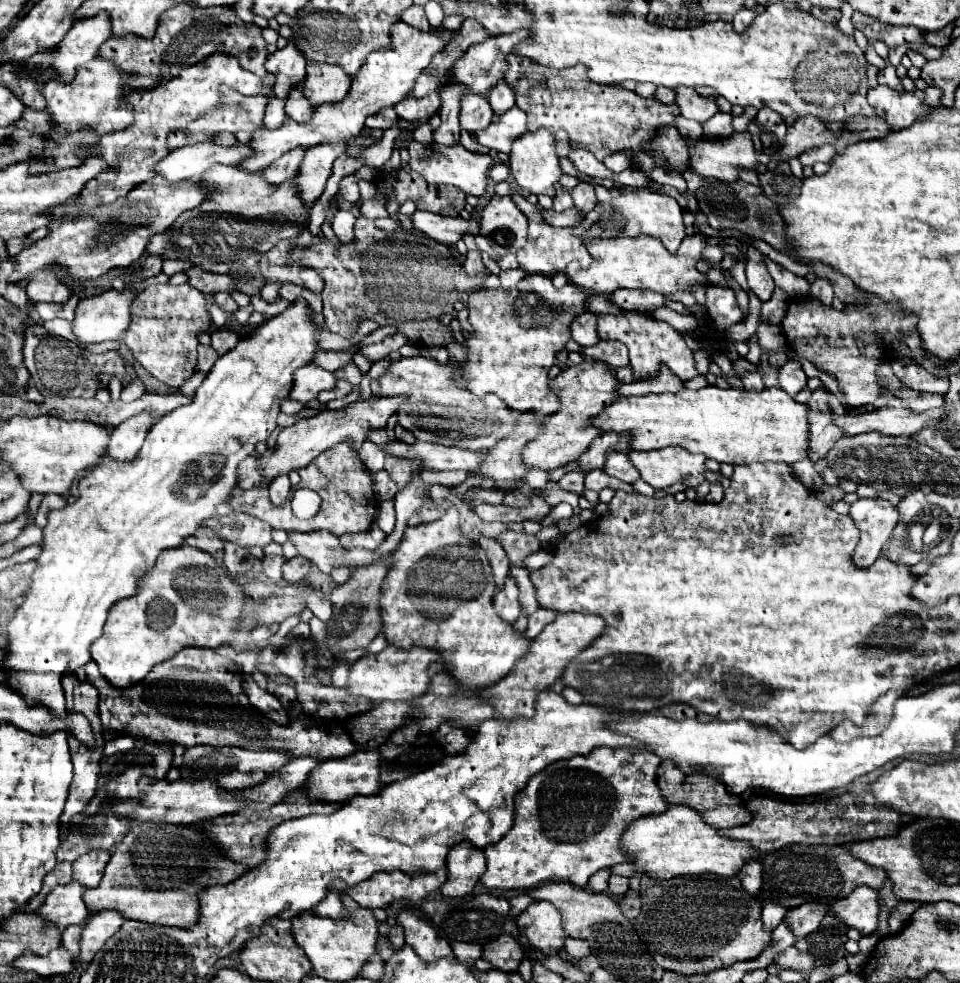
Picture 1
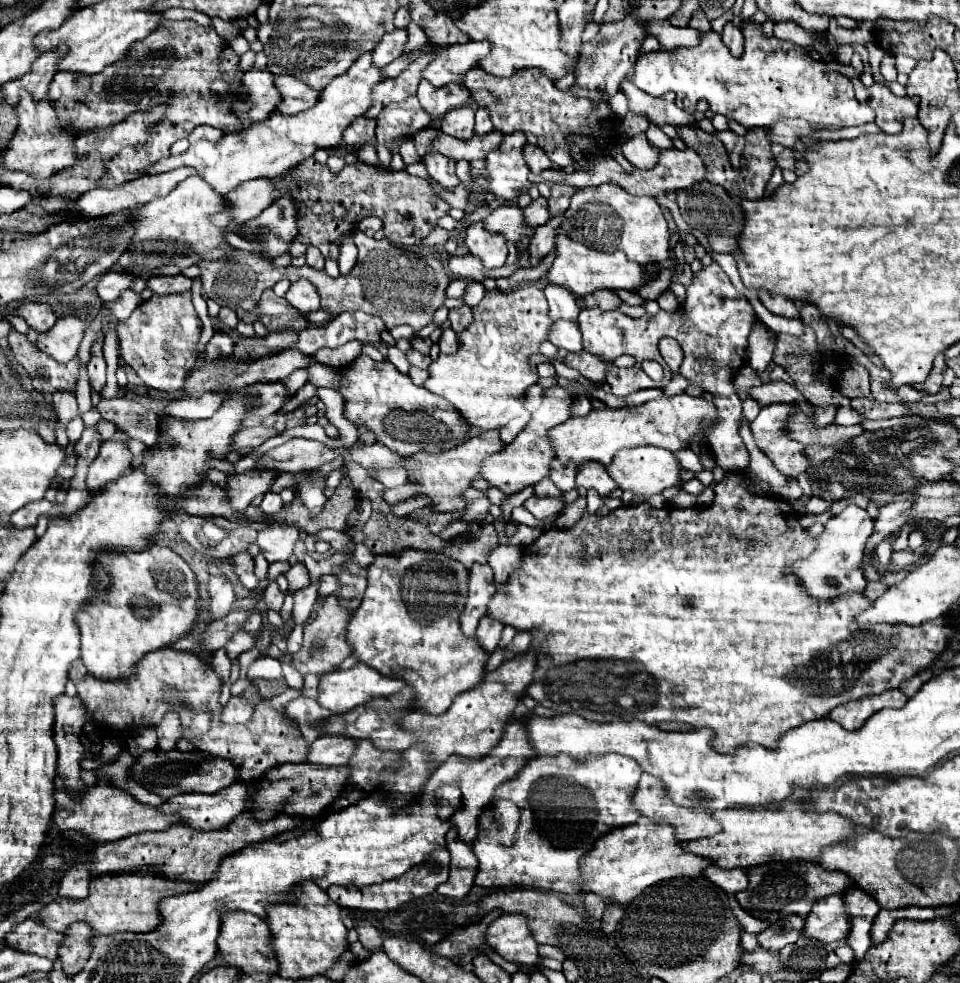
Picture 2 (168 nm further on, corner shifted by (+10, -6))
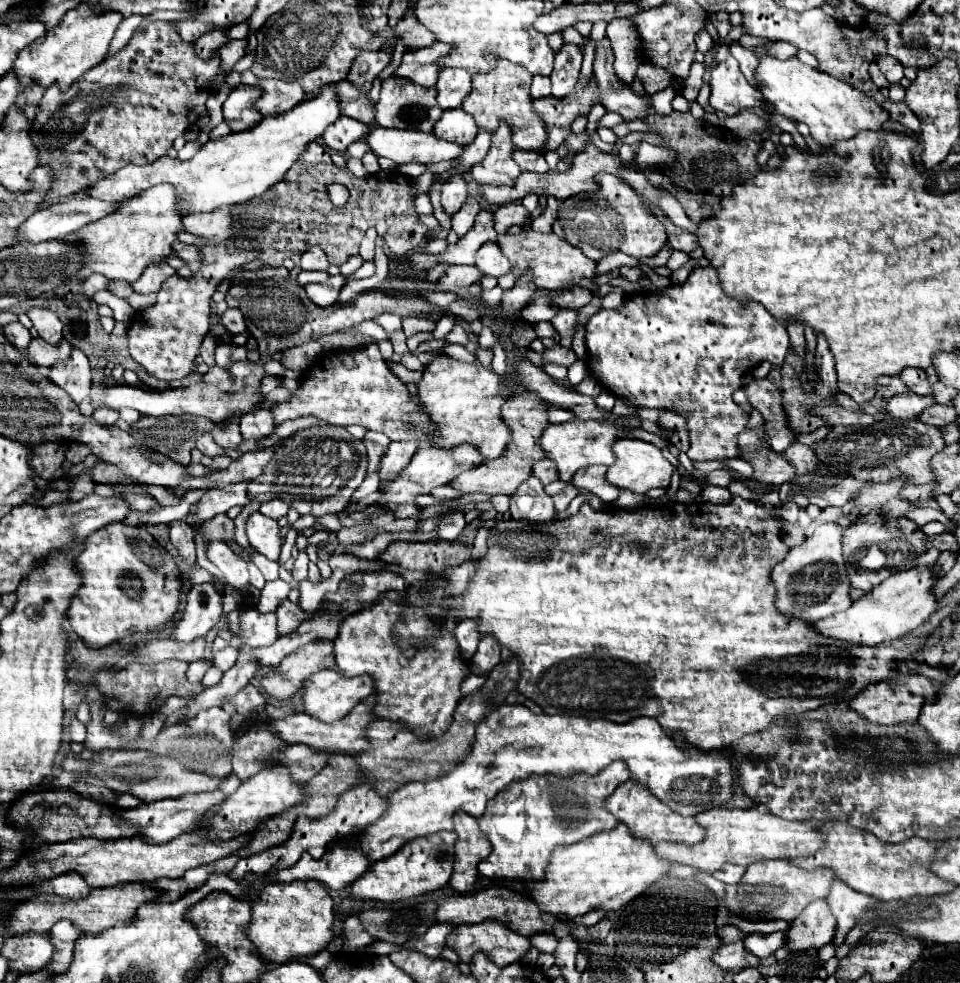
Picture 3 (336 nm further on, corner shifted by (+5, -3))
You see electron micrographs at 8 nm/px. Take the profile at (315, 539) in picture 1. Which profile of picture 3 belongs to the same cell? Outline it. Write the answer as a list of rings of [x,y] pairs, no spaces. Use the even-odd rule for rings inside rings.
[[[255,512],[247,520],[247,538],[251,546],[267,556],[269,560],[279,560],[281,552],[281,528],[273,518],[263,516],[261,512]]]

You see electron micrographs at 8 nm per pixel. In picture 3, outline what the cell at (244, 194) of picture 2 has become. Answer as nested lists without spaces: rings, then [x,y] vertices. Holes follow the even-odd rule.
[[[219,208],[207,214],[183,216],[183,228],[193,236],[205,238],[207,244],[221,244],[233,234],[233,220],[229,208]]]

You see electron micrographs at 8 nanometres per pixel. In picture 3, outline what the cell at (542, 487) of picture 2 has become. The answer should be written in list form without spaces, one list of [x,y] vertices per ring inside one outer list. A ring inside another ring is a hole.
[[[531,476],[525,484],[519,486],[519,490],[511,496],[509,514],[515,520],[531,518],[531,522],[547,522],[555,518],[553,500],[545,494],[539,478]]]

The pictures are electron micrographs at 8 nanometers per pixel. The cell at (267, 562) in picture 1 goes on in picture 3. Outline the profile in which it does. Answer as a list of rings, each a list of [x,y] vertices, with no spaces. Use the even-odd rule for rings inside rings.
[[[211,540],[205,546],[205,556],[207,560],[219,568],[219,572],[223,572],[225,582],[235,588],[235,590],[247,590],[249,588],[249,570],[247,570],[247,562],[239,560],[233,550],[221,542],[221,540]]]

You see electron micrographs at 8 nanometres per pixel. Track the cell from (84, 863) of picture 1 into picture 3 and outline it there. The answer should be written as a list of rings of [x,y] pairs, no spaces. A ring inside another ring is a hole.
[[[67,872],[67,874],[61,874],[57,878],[51,880],[53,884],[53,892],[57,896],[65,896],[65,898],[87,898],[87,894],[91,892],[91,888],[87,886],[87,882],[75,874],[75,872]]]

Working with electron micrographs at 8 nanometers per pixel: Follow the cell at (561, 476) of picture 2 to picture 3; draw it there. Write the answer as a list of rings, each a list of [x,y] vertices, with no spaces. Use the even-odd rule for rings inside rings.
[[[543,458],[541,462],[533,464],[533,476],[537,476],[543,484],[551,484],[557,480],[557,470],[555,464],[549,462],[549,458]]]

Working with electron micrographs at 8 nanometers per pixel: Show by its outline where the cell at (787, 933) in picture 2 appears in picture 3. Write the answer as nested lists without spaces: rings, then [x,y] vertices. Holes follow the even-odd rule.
[[[775,932],[775,934],[749,934],[743,940],[745,950],[751,952],[751,954],[755,954],[757,958],[771,956],[783,944],[785,944],[785,932]]]

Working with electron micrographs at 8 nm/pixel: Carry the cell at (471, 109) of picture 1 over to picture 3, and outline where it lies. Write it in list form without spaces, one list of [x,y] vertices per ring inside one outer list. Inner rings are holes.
[[[455,108],[443,112],[439,122],[435,122],[435,134],[439,134],[439,138],[447,142],[469,146],[475,140],[477,126],[469,114],[465,114],[461,108]]]

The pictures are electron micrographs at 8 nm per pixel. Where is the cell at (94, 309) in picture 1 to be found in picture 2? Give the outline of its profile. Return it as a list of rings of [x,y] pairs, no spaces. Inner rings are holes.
[[[64,315],[56,321],[56,325],[42,333],[36,341],[38,349],[46,351],[60,363],[68,363],[78,355],[78,347],[84,339],[84,331],[88,327],[88,321],[78,319],[74,315]]]

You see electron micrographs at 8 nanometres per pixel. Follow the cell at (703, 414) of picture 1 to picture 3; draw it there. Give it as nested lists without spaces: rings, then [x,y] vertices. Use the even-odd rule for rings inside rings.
[[[627,416],[627,418],[619,418],[619,424],[611,424],[611,422],[595,422],[595,420],[571,420],[571,422],[563,422],[563,424],[551,424],[547,426],[547,430],[541,436],[541,448],[547,454],[549,460],[555,462],[557,470],[559,470],[559,480],[561,482],[571,482],[573,474],[579,468],[585,466],[593,466],[593,464],[603,464],[603,466],[611,466],[613,460],[613,452],[611,446],[617,440],[617,432],[619,430],[635,430],[641,428],[641,420],[637,416]]]

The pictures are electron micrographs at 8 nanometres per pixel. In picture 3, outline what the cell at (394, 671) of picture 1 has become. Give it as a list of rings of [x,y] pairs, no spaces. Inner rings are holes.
[[[319,670],[319,674],[311,674],[307,682],[303,682],[303,712],[311,714],[319,722],[337,722],[343,718],[355,704],[373,694],[373,680],[365,676],[345,678],[335,670]]]

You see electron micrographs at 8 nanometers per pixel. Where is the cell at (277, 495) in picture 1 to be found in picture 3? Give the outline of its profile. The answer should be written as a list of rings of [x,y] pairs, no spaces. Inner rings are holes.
[[[269,500],[269,502],[265,502],[261,506],[259,512],[265,514],[265,516],[271,516],[275,520],[279,520],[279,518],[287,516],[287,510],[289,510],[289,504],[287,502],[283,502],[283,500]]]

